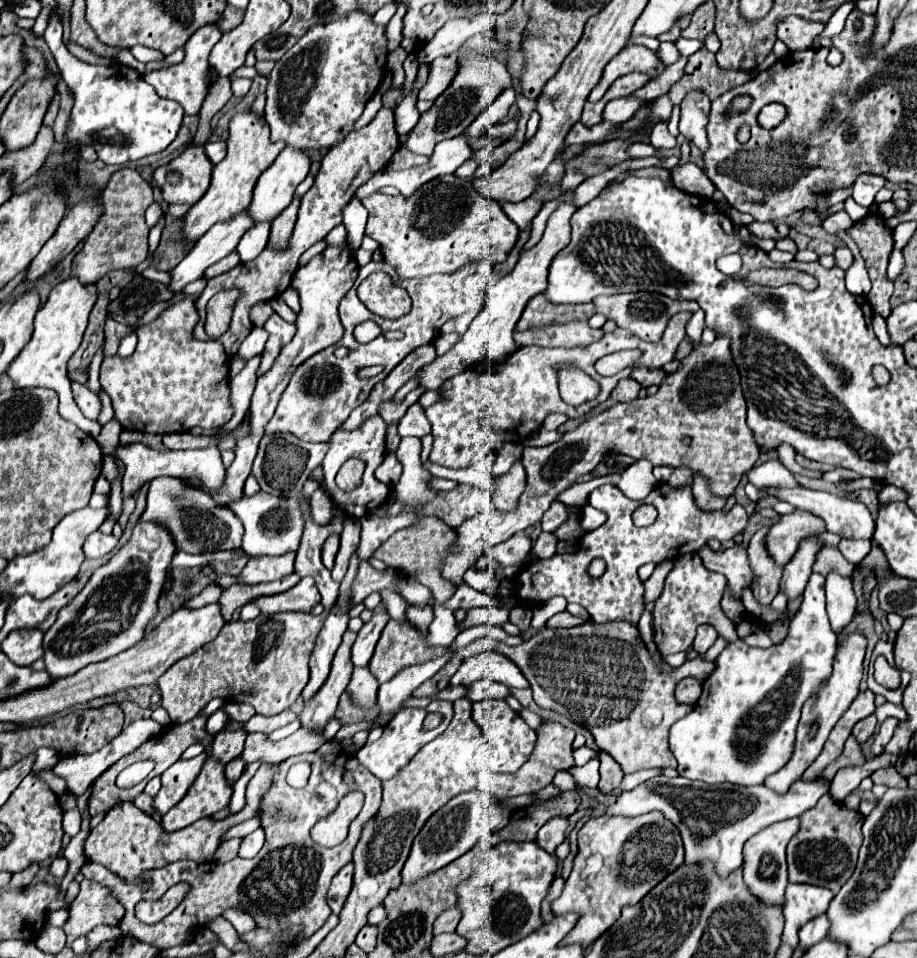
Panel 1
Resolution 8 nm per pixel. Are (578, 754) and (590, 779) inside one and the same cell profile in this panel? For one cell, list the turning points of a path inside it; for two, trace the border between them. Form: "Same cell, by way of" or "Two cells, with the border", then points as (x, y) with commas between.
Two cells, with the border (573, 766), (577, 768), (586, 765), (591, 759), (598, 756)

